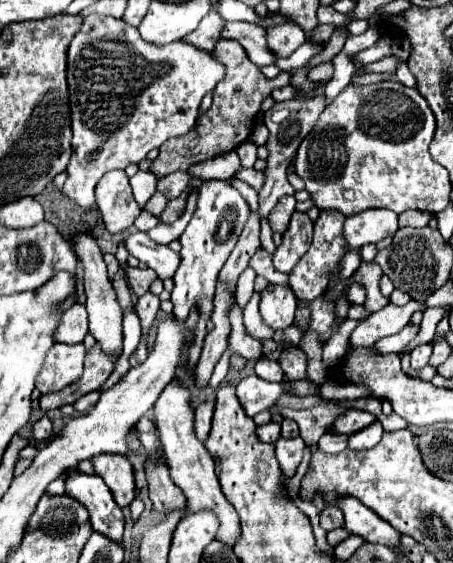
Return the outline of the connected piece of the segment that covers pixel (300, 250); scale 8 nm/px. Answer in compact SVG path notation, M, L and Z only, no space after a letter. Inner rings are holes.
M295 211L291 215L287 231L283 233L283 243L273 253L275 269L289 273L297 265L297 261L309 251L311 239L313 239L313 221L305 213Z

